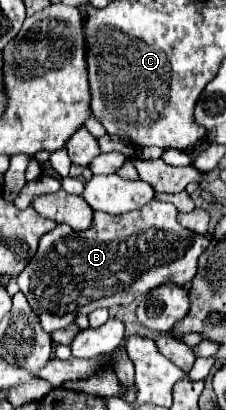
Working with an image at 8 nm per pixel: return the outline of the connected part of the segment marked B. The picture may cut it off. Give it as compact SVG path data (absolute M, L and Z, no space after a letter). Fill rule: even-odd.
M151 199L151 201L149 201L147 205L143 205L139 211L131 211L131 213L125 213L125 215L107 215L107 213L103 213L103 211L95 211L95 213L93 213L93 225L91 225L87 231L75 231L75 229L71 229L69 225L59 223L53 231L45 233L45 235L41 237L41 241L39 241L39 249L37 249L35 257L29 261L29 265L27 265L27 267L19 273L19 277L17 277L17 279L19 279L19 287L21 287L21 291L25 293L29 305L39 313L39 321L41 321L41 325L43 325L43 329L47 329L47 333L53 333L53 331L57 331L57 329L63 329L63 327L71 325L73 319L75 319L75 315L77 315L77 311L81 311L81 313L87 315L87 313L91 313L91 309L97 309L97 307L129 305L137 295L147 293L147 291L151 291L153 287L159 287L159 285L169 283L169 281L173 281L173 283L177 283L177 285L189 283L191 277L195 277L195 273L197 273L199 255L209 247L209 239L207 239L205 235L197 235L197 233L191 233L189 229L185 229L185 227L177 221L177 213L179 213L179 211L175 209L175 205L171 205L171 203L161 203L161 201L157 201L157 199Z

